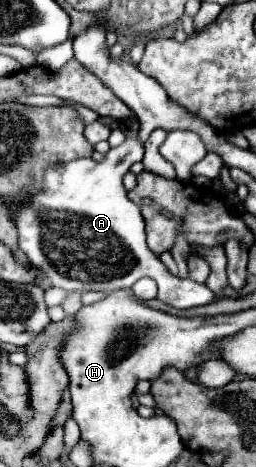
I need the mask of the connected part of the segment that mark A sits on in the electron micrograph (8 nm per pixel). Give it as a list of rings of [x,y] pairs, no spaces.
[[[121,123],[123,133],[127,135],[125,143],[111,149],[103,161],[93,159],[75,159],[63,165],[53,165],[45,171],[45,189],[35,195],[17,211],[17,229],[19,229],[19,247],[29,257],[29,261],[41,267],[51,285],[65,291],[105,291],[113,293],[119,289],[129,289],[135,281],[151,277],[159,287],[159,299],[177,309],[191,309],[215,301],[215,293],[207,285],[199,285],[191,279],[173,277],[159,257],[145,243],[145,221],[139,213],[139,207],[127,197],[123,187],[123,177],[135,161],[143,159],[143,145],[137,139],[139,123]]]

